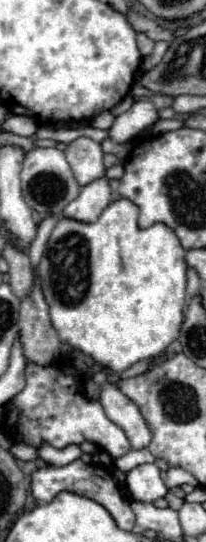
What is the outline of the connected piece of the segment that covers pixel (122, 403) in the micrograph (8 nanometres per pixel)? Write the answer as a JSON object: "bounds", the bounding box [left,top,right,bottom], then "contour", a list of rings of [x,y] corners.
{"bounds":[99,383,153,449],"contour":[[[105,383],[101,387],[99,403],[103,405],[107,417],[125,431],[131,449],[145,449],[151,443],[153,435],[139,407],[129,397],[125,397],[113,383]]]}

